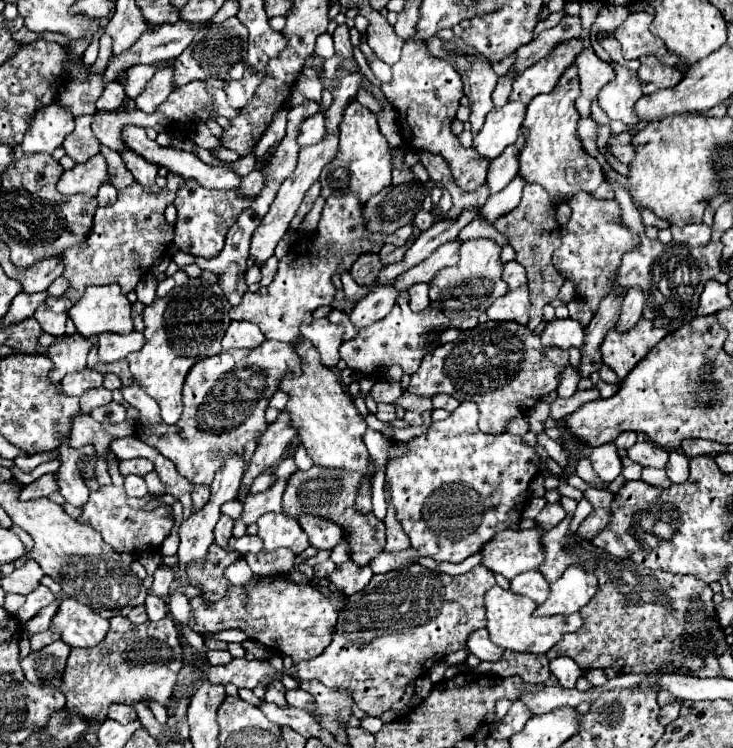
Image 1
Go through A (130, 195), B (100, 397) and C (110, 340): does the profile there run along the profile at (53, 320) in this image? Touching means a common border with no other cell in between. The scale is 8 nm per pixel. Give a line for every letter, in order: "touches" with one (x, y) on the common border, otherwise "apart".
A: touches (67, 298)
B: apart
C: apart

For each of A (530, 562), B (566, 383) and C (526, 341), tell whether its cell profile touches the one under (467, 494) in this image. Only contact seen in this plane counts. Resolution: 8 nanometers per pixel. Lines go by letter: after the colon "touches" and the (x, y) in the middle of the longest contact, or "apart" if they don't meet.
A: touches (496, 534)
B: apart
C: touches (479, 417)

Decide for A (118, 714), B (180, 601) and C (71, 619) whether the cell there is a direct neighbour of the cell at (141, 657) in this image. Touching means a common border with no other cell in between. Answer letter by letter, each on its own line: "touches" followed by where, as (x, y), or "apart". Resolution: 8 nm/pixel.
A: touches (115, 703)
B: touches (173, 619)
C: touches (99, 643)

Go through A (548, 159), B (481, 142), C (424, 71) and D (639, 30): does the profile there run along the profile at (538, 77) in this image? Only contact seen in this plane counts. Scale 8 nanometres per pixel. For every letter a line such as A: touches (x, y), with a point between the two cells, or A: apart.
A: touches (553, 87)
B: touches (518, 101)
C: apart
D: apart

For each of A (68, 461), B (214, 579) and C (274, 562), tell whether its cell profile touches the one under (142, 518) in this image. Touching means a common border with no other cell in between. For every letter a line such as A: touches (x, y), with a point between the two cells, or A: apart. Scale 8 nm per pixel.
A: touches (86, 500)
B: apart
C: apart

